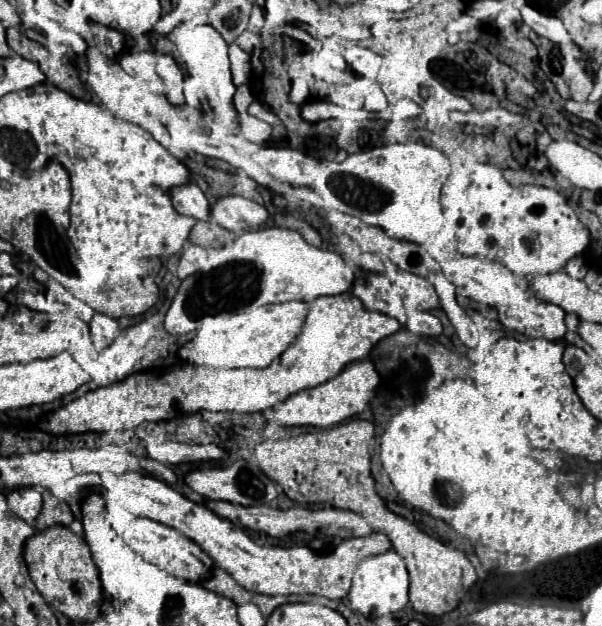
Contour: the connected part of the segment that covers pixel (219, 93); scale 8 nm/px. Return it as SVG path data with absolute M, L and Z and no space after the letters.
M178 25L168 38L176 43L178 53L182 63L186 63L188 71L196 71L204 83L206 83L206 95L216 111L216 115L228 123L236 111L232 109L232 93L234 93L234 85L230 83L230 71L228 71L228 45L224 43L224 39L212 29L212 27L196 27L196 29L186 29L184 25Z

